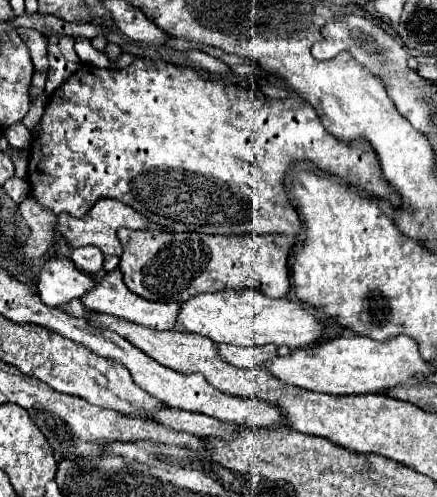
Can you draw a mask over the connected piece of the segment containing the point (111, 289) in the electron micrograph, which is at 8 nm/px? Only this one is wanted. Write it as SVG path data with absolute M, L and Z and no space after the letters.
M119 268L109 272L105 278L101 278L97 288L87 292L87 296L83 296L83 304L89 310L111 314L111 316L117 316L121 320L135 322L135 324L141 324L141 326L149 326L149 328L155 328L155 330L175 330L177 316L179 316L179 310L181 310L181 304L177 304L177 302L149 302L145 298L131 294L131 290L123 282Z

